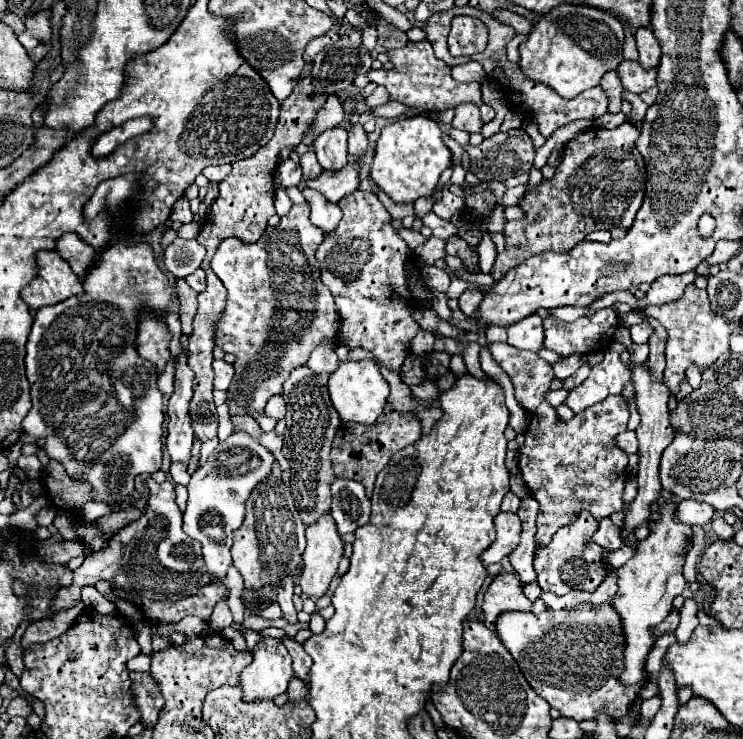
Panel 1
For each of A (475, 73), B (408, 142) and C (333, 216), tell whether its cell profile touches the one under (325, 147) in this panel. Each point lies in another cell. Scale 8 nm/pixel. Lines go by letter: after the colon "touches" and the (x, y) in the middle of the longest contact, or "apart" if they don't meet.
A: apart
B: apart
C: apart

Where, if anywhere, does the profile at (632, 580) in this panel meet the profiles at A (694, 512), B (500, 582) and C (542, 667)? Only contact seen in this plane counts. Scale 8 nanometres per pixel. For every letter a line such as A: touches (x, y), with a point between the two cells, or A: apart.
A: touches (677, 518)
B: apart
C: touches (623, 648)

